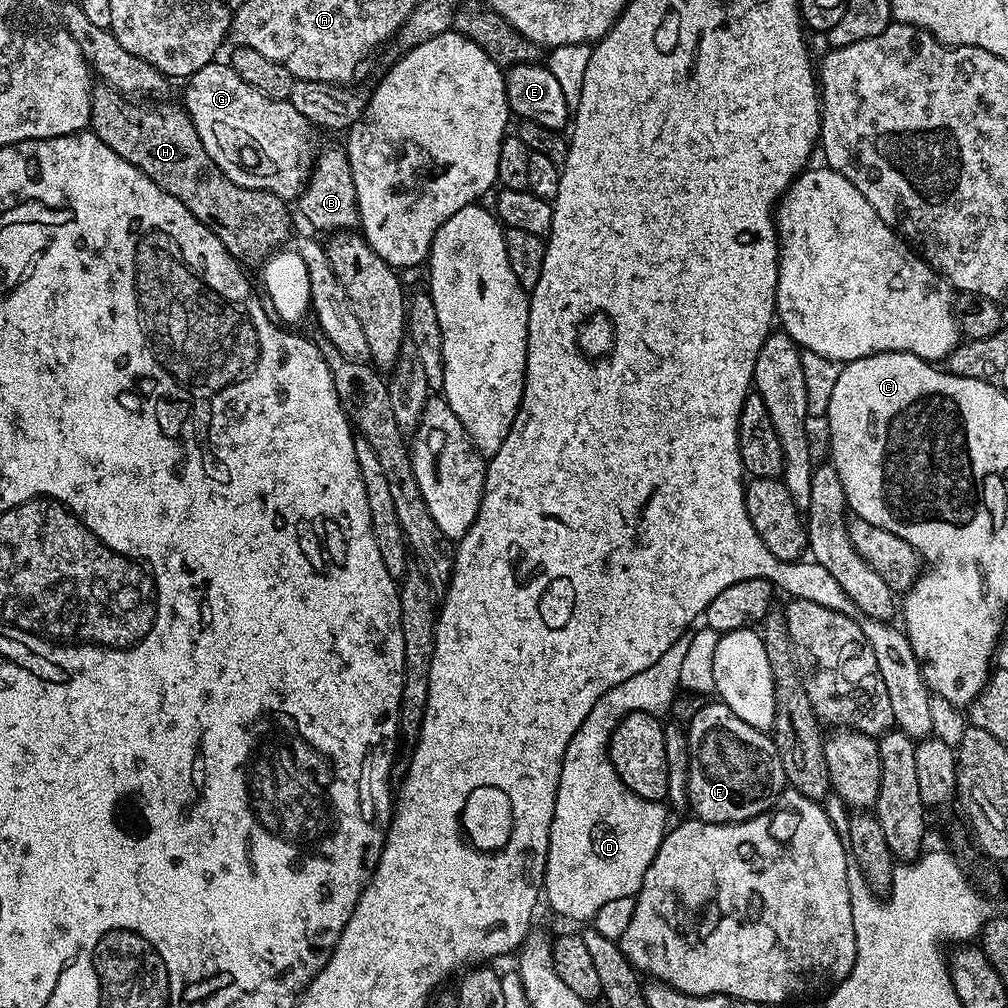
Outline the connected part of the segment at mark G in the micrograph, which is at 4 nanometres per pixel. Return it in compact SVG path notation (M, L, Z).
M213 62L187 77L182 107L192 120L194 130L221 172L230 182L243 188L272 192L285 202L292 202L302 191L300 155L304 152L306 119L290 100L266 98L254 86L246 86L227 63Z

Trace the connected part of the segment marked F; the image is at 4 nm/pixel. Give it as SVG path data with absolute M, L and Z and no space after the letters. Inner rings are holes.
M723 702L715 703L705 703L686 724L690 774L688 802L695 819L706 824L741 824L743 820L765 815L777 807L786 792L784 771L776 744L767 731L742 722L742 718L731 712Z

